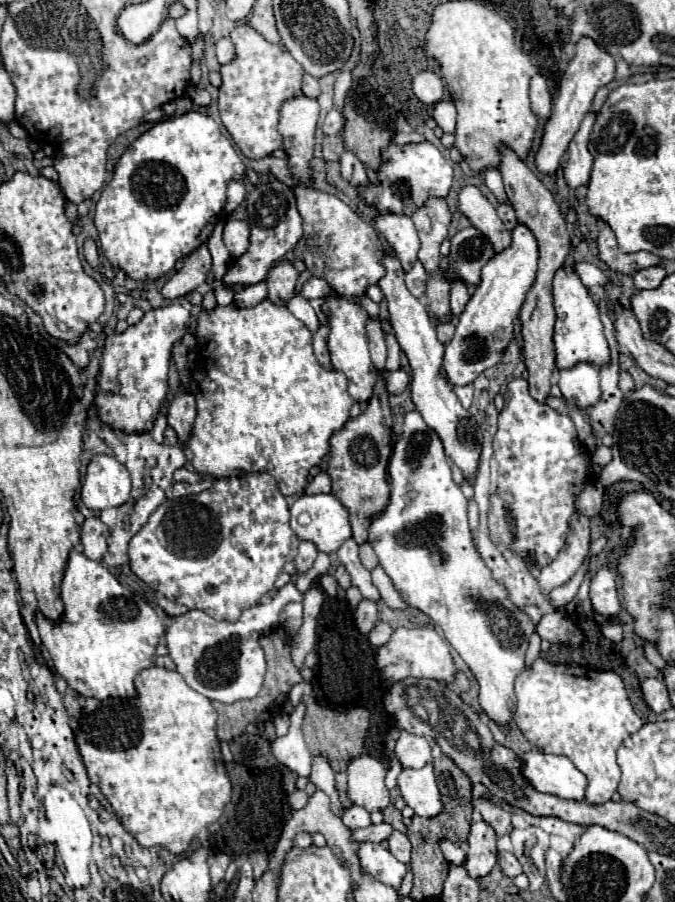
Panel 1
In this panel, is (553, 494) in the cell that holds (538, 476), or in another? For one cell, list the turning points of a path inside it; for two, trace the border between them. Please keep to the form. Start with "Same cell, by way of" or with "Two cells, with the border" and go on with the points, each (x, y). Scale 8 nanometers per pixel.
Same cell, by way of (548, 486)

